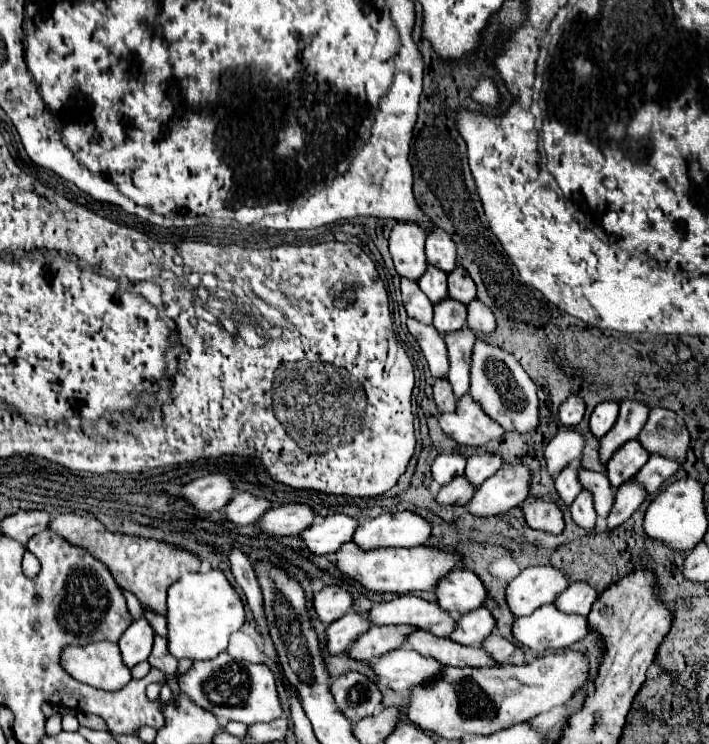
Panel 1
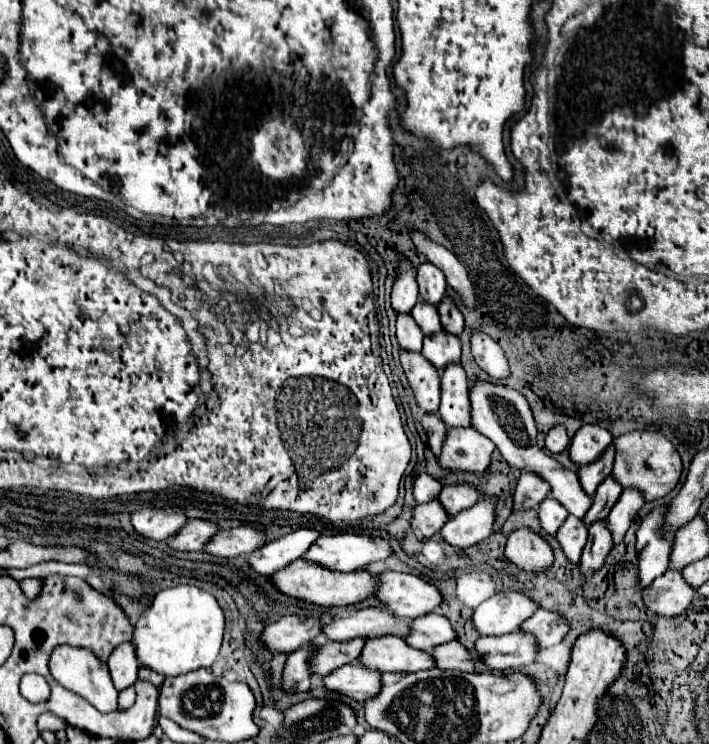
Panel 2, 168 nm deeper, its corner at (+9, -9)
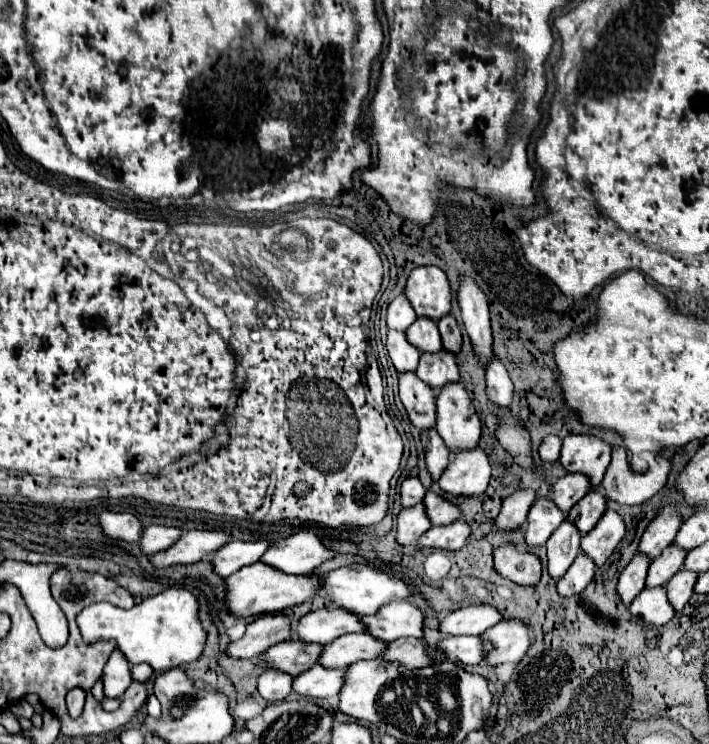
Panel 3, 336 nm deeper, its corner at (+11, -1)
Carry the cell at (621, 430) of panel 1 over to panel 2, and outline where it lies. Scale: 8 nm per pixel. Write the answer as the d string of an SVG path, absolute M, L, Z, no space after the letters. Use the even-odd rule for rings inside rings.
M610 444L608 450L602 454L602 458L598 458L598 460L586 464L586 466L580 466L578 476L580 476L580 484L582 484L582 488L586 490L586 494L594 496L598 484L612 474L614 456L616 456L614 452L616 452L616 450L614 450L614 444Z

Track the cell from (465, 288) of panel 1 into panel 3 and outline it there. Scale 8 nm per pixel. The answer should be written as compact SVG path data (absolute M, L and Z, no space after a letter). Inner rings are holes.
M450 314L448 318L442 318L438 322L438 330L440 330L440 336L442 336L444 350L448 350L450 354L456 356L460 352L460 346L462 346L462 334L460 334L460 328L458 328L454 316Z

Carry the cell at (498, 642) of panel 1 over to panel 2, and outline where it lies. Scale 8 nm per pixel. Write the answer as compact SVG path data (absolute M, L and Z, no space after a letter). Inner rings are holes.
M458 640L448 642L438 646L438 650L432 650L434 658L436 658L436 668L448 670L448 668L456 668L456 670L466 670L466 672L476 672L476 660L474 654L464 648L464 644L460 644Z

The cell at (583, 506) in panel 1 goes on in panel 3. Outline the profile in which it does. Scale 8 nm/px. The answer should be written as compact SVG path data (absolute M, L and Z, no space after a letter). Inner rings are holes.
M562 522L558 526L558 530L550 536L550 540L546 542L548 548L548 574L554 580L560 580L566 570L572 566L574 558L580 552L580 538L582 534L576 530L576 526L572 526L570 522Z

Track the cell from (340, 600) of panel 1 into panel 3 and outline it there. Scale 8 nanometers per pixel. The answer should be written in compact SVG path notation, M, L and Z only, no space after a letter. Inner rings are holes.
M264 614L258 616L254 622L246 626L246 632L240 640L230 642L226 646L228 658L256 658L256 654L262 654L268 650L268 646L274 646L278 642L292 638L292 624L290 618L284 614Z

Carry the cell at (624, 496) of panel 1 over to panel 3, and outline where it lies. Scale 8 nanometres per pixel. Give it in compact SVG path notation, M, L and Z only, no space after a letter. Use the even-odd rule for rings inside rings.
M578 554L578 558L574 560L574 564L568 568L568 572L564 574L564 578L558 580L556 590L562 598L570 598L570 596L578 596L588 582L594 576L594 566L590 558L584 558L584 554Z

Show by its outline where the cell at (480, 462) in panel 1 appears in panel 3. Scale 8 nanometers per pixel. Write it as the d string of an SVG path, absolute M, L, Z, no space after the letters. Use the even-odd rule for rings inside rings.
M426 492L424 508L426 508L428 520L432 522L432 526L446 526L460 518L460 510L456 510L454 504L450 504L448 500L442 500L434 492Z

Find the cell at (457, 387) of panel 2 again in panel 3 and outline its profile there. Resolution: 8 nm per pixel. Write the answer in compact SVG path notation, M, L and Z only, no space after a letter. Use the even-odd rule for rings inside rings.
M456 382L456 386L442 390L436 406L436 432L444 440L446 448L452 454L474 450L478 446L482 426L464 386Z

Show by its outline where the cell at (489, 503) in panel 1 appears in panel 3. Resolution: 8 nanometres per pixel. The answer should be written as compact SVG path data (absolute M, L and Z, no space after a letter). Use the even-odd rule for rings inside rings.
M454 522L452 526L432 526L424 536L420 536L416 550L440 548L440 550L460 550L468 542L468 526L464 522Z

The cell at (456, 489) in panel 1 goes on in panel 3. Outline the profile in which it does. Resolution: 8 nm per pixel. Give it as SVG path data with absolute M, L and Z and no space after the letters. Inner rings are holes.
M416 504L412 508L400 510L396 522L398 522L396 542L400 546L414 546L418 538L432 526L428 522L428 516L424 514L424 504Z

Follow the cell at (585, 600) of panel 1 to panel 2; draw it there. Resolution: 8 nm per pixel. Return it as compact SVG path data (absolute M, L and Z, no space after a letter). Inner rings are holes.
M538 608L520 628L530 630L538 638L540 648L548 648L564 640L564 636L570 632L570 622L562 614Z

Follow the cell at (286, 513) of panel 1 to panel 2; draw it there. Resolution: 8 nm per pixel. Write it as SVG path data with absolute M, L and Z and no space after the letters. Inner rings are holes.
M242 524L238 528L222 530L218 532L210 544L206 544L206 552L216 558L234 558L240 554L252 554L260 546L268 542L266 534L262 530L256 530L248 524Z

